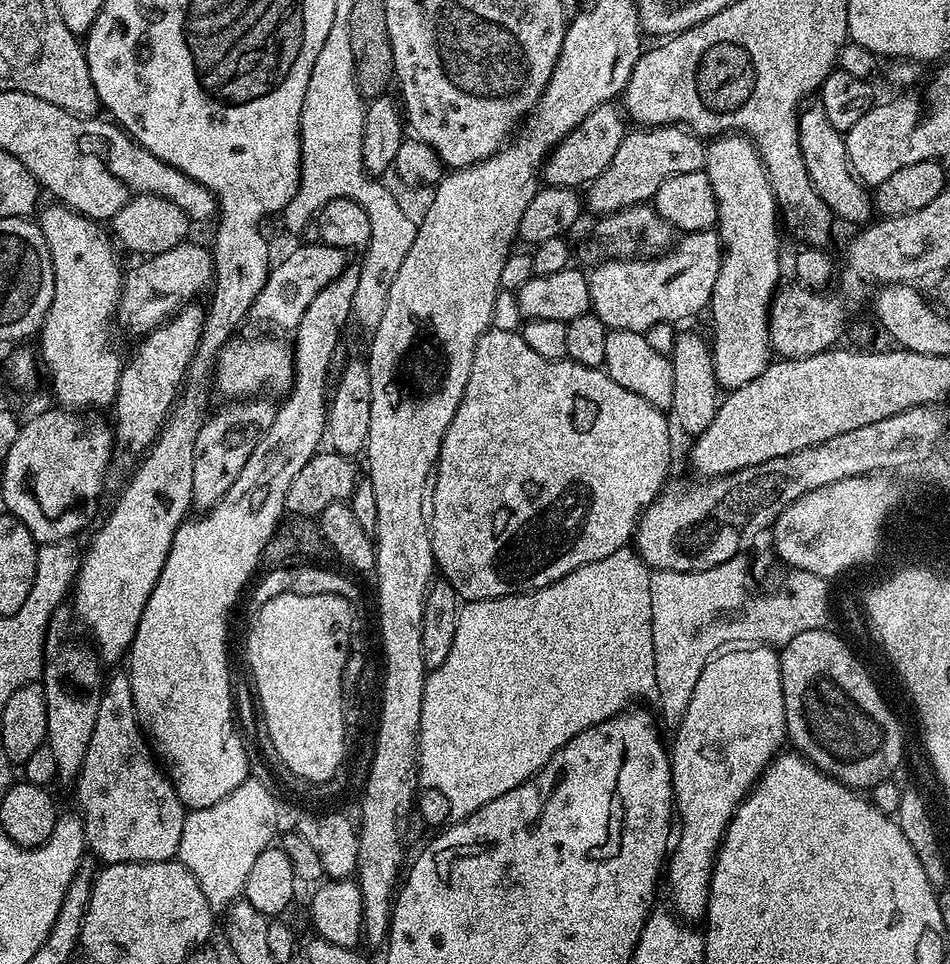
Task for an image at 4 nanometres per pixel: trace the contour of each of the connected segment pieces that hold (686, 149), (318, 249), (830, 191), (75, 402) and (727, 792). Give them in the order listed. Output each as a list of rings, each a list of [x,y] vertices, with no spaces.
[[[640,126],[632,131],[622,138],[622,146],[618,146],[614,158],[610,158],[610,166],[606,166],[606,170],[602,170],[602,174],[598,174],[598,178],[594,178],[583,193],[583,203],[587,211],[589,208],[593,212],[593,217],[608,216],[612,212],[620,212],[623,208],[632,208],[636,204],[648,204],[656,195],[658,186],[666,182],[666,178],[674,174],[690,174],[703,169],[705,141],[696,133],[688,131],[687,128],[683,126]]]
[[[314,242],[314,244],[304,244],[301,248],[296,248],[285,260],[280,260],[271,265],[266,286],[254,298],[252,308],[248,312],[248,320],[256,323],[260,328],[273,328],[273,333],[291,333],[302,322],[302,314],[306,314],[306,306],[322,290],[322,286],[330,286],[338,274],[346,267],[346,252],[333,245]]]
[[[819,102],[809,103],[799,113],[798,125],[800,153],[806,162],[806,170],[813,190],[823,198],[824,205],[833,217],[841,216],[842,219],[856,224],[855,226],[863,225],[869,219],[867,216],[873,215],[874,204],[869,193],[868,196],[864,193],[867,192],[865,185],[856,179],[852,166],[848,162],[848,151],[844,145],[842,133],[830,124]]]
[[[52,202],[49,208],[43,208],[39,209],[38,223],[52,259],[54,298],[38,333],[38,360],[42,365],[43,375],[45,372],[52,379],[52,396],[56,399],[53,401],[59,407],[65,410],[84,410],[80,408],[88,408],[91,404],[96,408],[104,408],[107,404],[109,407],[116,398],[122,367],[122,356],[120,360],[119,350],[112,345],[112,324],[114,328],[116,304],[120,301],[122,267],[116,261],[116,252],[112,249],[113,241],[109,233],[104,233],[97,221],[89,220],[56,202]]]
[[[740,646],[735,650],[724,650],[709,660],[708,665],[702,670],[698,682],[692,691],[692,697],[688,703],[688,709],[684,711],[682,722],[674,729],[676,736],[670,740],[670,759],[672,761],[672,794],[674,797],[674,812],[681,820],[680,833],[675,833],[674,843],[670,848],[670,855],[666,860],[666,880],[668,876],[668,900],[671,911],[685,922],[696,922],[703,917],[708,910],[708,883],[712,880],[712,870],[716,862],[716,854],[720,847],[720,841],[724,838],[724,830],[728,827],[728,821],[735,814],[740,801],[752,791],[760,775],[765,768],[772,763],[774,757],[781,751],[780,743],[786,740],[784,730],[784,699],[782,698],[782,682],[780,681],[780,658],[777,649],[772,646]]]

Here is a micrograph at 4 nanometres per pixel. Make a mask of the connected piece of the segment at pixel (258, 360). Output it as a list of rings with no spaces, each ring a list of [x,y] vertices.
[[[232,338],[221,349],[216,356],[216,371],[214,373],[215,391],[220,391],[224,398],[256,398],[261,395],[260,392],[265,388],[268,392],[287,393],[291,388],[294,379],[294,352],[291,347],[283,344],[283,339],[272,338],[276,340],[238,340]]]

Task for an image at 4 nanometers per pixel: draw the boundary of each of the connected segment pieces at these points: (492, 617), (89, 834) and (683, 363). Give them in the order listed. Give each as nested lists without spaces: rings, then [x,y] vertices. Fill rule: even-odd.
[[[625,546],[606,558],[602,558],[596,562],[590,562],[581,568],[575,568],[574,571],[566,574],[562,579],[545,588],[535,588],[532,592],[517,592],[514,596],[503,596],[502,598],[494,598],[493,600],[470,600],[457,611],[454,642],[450,646],[450,650],[442,663],[435,665],[424,678],[424,693],[422,694],[422,704],[419,708],[419,735],[418,743],[416,745],[419,783],[423,785],[423,787],[442,790],[442,794],[446,794],[446,798],[450,802],[453,821],[465,820],[470,813],[476,812],[482,806],[488,804],[489,801],[496,800],[497,797],[506,794],[507,792],[516,792],[521,786],[527,785],[528,781],[533,779],[536,773],[543,768],[544,763],[547,762],[549,758],[552,757],[552,755],[554,755],[554,753],[556,753],[556,751],[559,750],[559,748],[561,748],[572,736],[577,736],[582,730],[593,728],[595,724],[600,724],[603,720],[608,720],[610,717],[615,716],[616,713],[625,711],[625,709],[627,709],[633,702],[644,702],[644,699],[646,699],[647,696],[651,697],[653,693],[655,693],[656,679],[654,678],[654,642],[652,641],[649,575],[650,569],[648,565],[645,564],[643,558],[641,558],[640,555],[637,555],[631,547]]]
[[[127,675],[107,677],[100,694],[100,705],[94,722],[94,734],[86,750],[84,764],[74,781],[78,815],[84,827],[84,843],[105,865],[126,862],[162,862],[177,855],[182,838],[182,826],[186,809],[178,798],[171,780],[154,759],[153,749],[146,739],[140,721],[136,719],[136,707]]]
[[[677,331],[674,350],[670,357],[674,374],[674,394],[670,405],[670,416],[688,438],[695,438],[714,422],[718,407],[718,385],[714,374],[714,362],[709,341],[696,332]],[[676,419],[676,420],[675,420]]]

